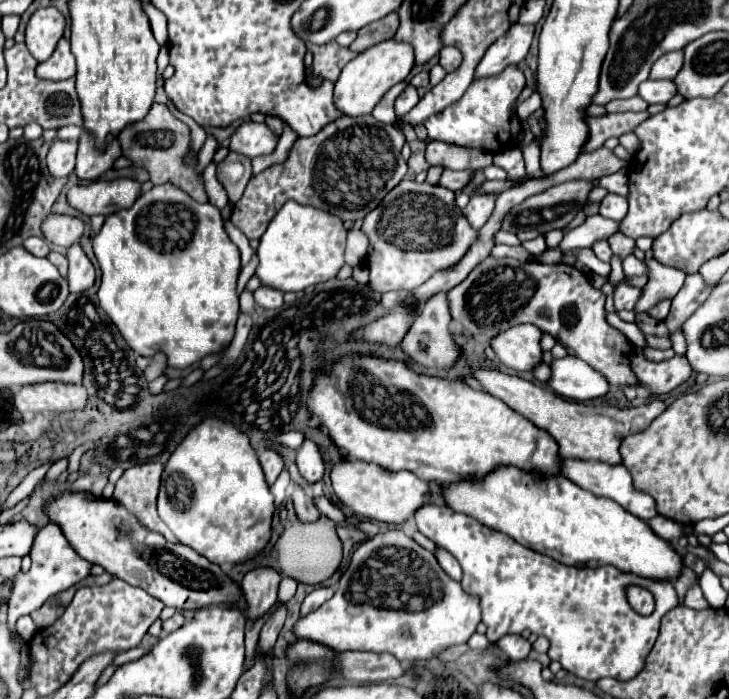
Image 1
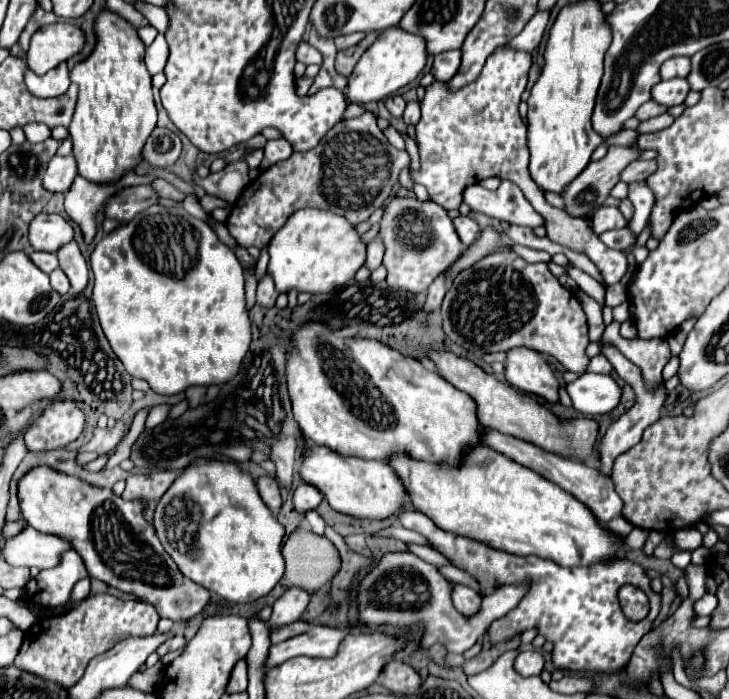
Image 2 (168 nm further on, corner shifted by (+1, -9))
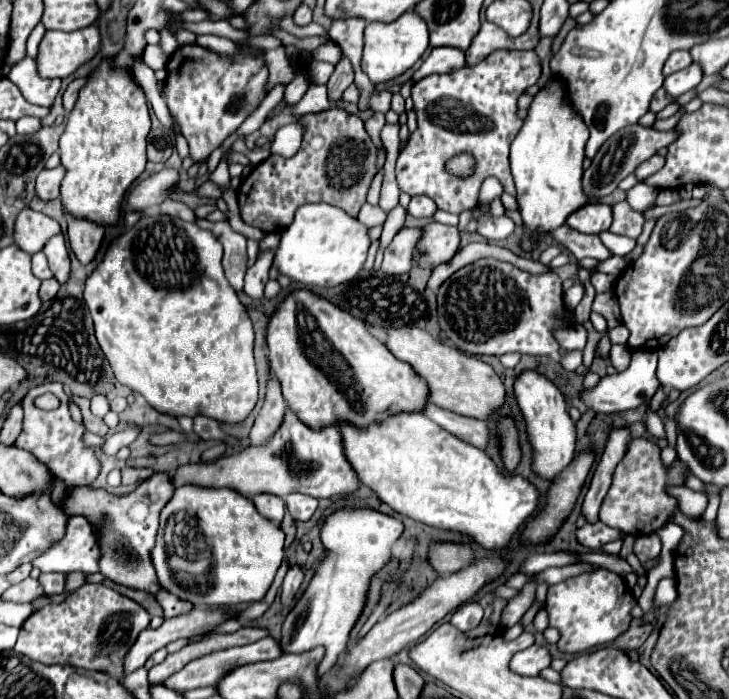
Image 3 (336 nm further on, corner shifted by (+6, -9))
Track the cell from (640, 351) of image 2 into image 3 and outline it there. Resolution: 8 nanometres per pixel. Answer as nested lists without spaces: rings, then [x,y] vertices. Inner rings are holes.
[[[648,411],[648,415],[646,415],[646,427],[648,427],[648,431],[650,431],[652,437],[656,437],[656,439],[666,439],[664,423],[662,423],[662,419],[660,419],[656,413]]]

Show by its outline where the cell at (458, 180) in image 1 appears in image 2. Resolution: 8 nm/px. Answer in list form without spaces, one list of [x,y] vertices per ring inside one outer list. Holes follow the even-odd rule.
[[[501,181],[497,191],[483,189],[481,185],[469,185],[463,189],[463,201],[473,209],[481,211],[499,221],[509,221],[513,225],[539,227],[543,217],[531,207],[523,197],[523,191],[513,181]]]

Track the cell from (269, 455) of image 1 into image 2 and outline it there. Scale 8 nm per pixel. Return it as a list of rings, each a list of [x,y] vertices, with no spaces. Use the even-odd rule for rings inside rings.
[[[269,475],[259,477],[257,487],[259,487],[261,499],[267,503],[267,507],[273,513],[277,513],[279,507],[281,507],[281,489],[279,489],[279,483],[275,481],[275,477],[269,477]]]

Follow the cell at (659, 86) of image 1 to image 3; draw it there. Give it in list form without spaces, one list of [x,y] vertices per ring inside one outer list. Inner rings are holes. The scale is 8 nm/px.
[[[690,65],[688,69],[682,69],[678,73],[672,73],[664,79],[664,87],[672,97],[678,97],[690,89],[694,89],[702,81],[702,69],[698,65]]]

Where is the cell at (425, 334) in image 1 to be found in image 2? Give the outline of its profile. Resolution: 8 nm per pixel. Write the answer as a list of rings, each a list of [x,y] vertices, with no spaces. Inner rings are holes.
[[[441,275],[441,277],[437,277],[435,283],[429,287],[429,291],[427,291],[427,299],[425,299],[425,305],[423,305],[423,311],[425,311],[425,313],[433,313],[433,311],[441,309],[441,303],[443,303],[445,293],[447,293],[445,275]]]

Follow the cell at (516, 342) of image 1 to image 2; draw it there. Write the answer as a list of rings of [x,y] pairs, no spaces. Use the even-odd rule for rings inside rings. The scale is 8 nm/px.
[[[515,347],[507,351],[505,359],[505,379],[509,385],[545,397],[547,401],[557,401],[557,377],[541,353]]]

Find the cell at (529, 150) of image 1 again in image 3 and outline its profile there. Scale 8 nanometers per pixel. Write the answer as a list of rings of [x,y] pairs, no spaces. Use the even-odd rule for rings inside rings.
[[[590,203],[568,217],[568,225],[580,233],[602,233],[610,227],[612,209],[604,203]]]

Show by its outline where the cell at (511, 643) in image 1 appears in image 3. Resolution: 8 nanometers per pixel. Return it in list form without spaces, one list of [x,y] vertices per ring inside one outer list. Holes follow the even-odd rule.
[[[532,645],[520,653],[516,653],[510,661],[510,669],[518,675],[538,675],[542,669],[550,667],[552,657],[550,651],[546,647],[540,645]]]

